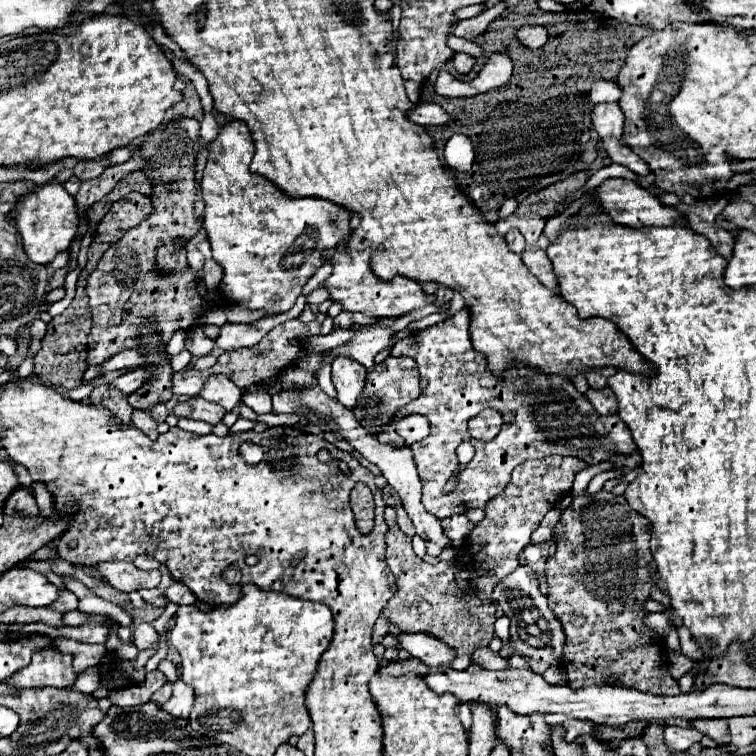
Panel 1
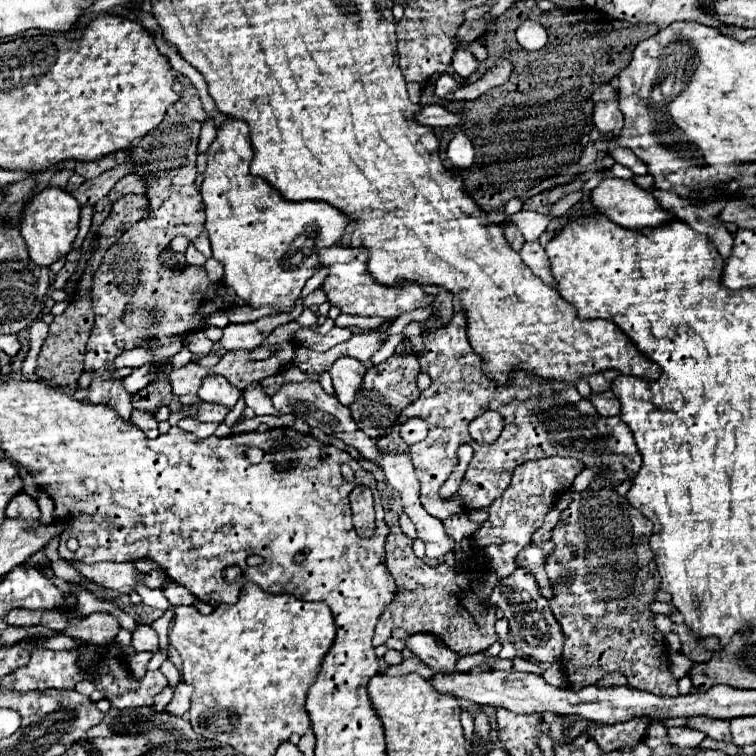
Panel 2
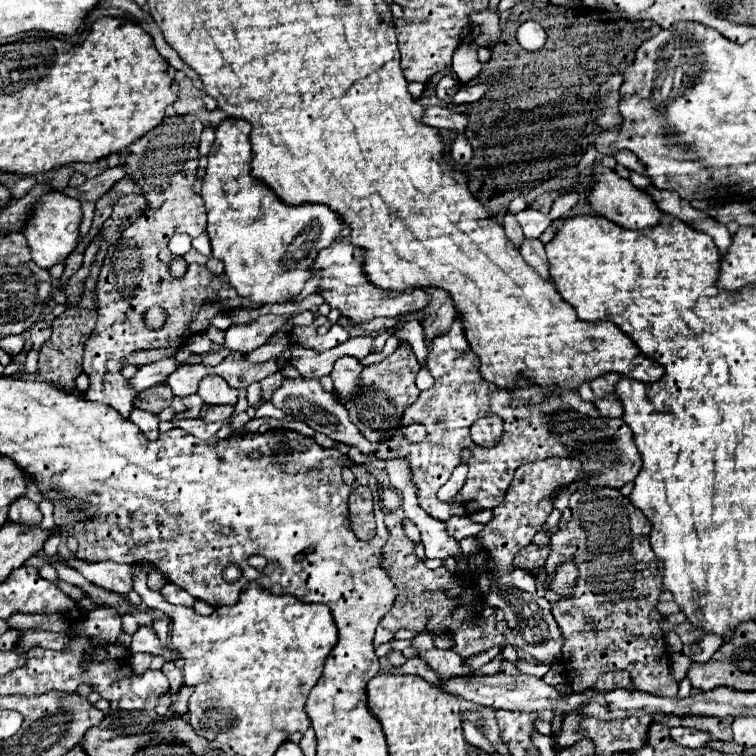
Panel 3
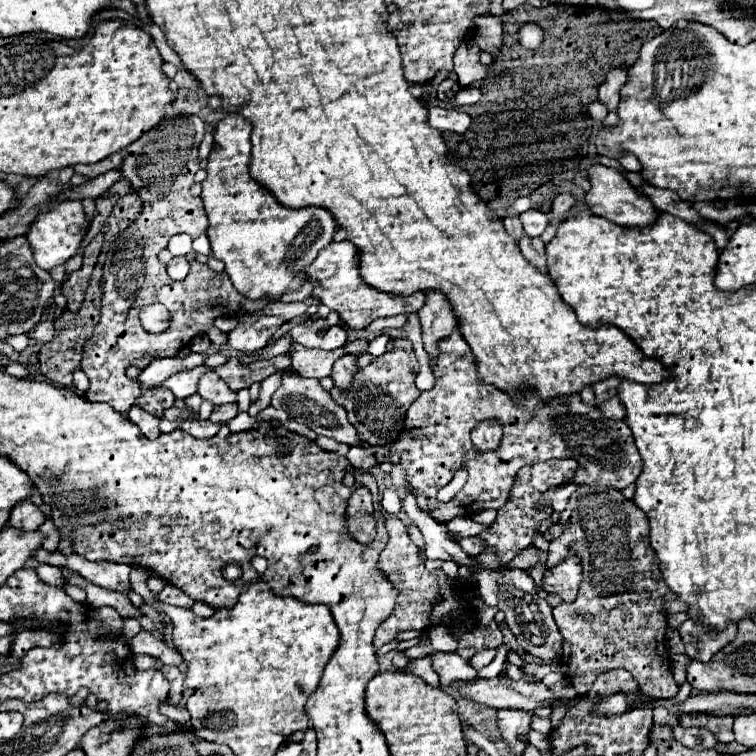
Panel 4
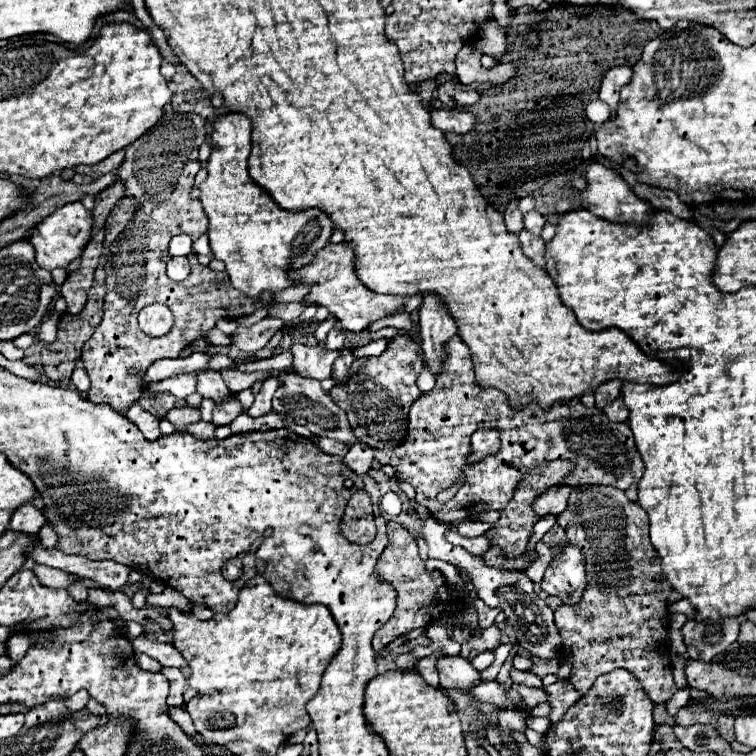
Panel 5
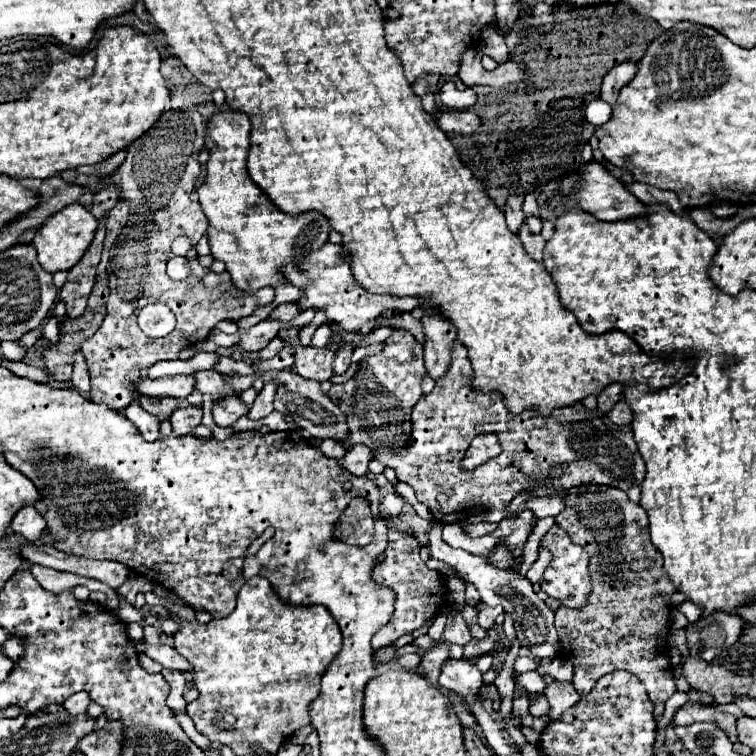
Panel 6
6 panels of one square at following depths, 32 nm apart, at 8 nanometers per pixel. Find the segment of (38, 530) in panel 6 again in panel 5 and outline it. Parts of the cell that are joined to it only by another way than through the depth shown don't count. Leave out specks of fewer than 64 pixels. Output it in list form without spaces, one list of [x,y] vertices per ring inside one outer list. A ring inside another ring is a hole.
[[[24,504],[24,506],[20,506],[14,512],[12,522],[10,522],[10,528],[14,532],[22,532],[22,534],[28,534],[28,536],[34,536],[36,538],[38,532],[40,532],[40,528],[44,524],[46,524],[44,514],[38,508],[34,508],[32,504]]]

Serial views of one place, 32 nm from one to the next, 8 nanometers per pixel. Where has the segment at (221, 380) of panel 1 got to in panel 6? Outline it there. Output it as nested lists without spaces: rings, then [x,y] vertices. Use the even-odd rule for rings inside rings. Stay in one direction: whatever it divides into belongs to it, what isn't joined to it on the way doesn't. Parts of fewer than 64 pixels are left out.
[[[206,370],[206,372],[194,372],[192,374],[196,384],[194,388],[200,390],[202,394],[206,396],[212,396],[214,400],[218,400],[220,396],[226,394],[226,384],[224,384],[224,378],[222,374],[218,374],[216,370]]]

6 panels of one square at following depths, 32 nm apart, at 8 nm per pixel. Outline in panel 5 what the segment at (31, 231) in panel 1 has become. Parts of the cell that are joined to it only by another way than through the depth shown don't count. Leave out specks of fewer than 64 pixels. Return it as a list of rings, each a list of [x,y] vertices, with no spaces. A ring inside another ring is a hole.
[[[80,202],[66,204],[58,208],[54,214],[50,214],[48,218],[44,218],[32,230],[32,238],[30,238],[30,244],[36,248],[36,262],[40,264],[40,268],[44,270],[66,268],[70,262],[74,262],[90,242],[92,228],[94,228],[94,218]]]

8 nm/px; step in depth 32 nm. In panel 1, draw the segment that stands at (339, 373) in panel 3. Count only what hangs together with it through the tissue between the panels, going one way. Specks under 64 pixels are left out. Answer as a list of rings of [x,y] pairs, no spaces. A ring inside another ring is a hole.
[[[336,358],[332,362],[332,382],[340,404],[346,408],[352,408],[352,404],[356,404],[356,396],[364,388],[364,376],[366,368],[352,358]]]

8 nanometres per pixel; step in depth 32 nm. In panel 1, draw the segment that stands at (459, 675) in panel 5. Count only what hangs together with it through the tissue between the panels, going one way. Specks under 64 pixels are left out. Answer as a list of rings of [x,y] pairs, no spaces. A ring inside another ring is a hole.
[[[402,634],[398,640],[404,650],[420,658],[430,668],[450,668],[452,660],[456,658],[456,652],[432,634]]]

